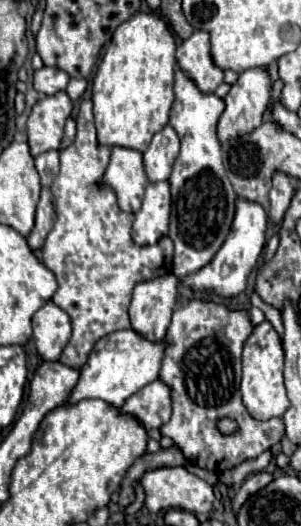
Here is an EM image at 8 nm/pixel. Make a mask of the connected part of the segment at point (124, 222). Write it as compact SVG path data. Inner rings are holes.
M84 99L78 111L76 119L76 137L74 141L60 149L60 173L52 183L52 195L56 201L56 223L52 231L46 237L46 243L42 247L42 261L44 265L54 273L58 281L58 291L54 293L52 301L64 309L70 315L72 321L72 337L60 357L60 363L80 369L84 361L88 359L88 353L92 351L94 343L102 339L108 333L128 329L130 319L128 319L128 305L132 301L132 291L138 283L142 281L152 281L156 277L172 273L172 255L174 255L174 245L170 237L160 239L152 247L140 249L138 245L132 245L130 229L132 229L132 213L124 213L118 209L116 195L110 189L96 189L96 181L102 179L108 159L110 159L110 149L98 145L96 141L96 127L94 127L94 115L92 115L92 101Z

